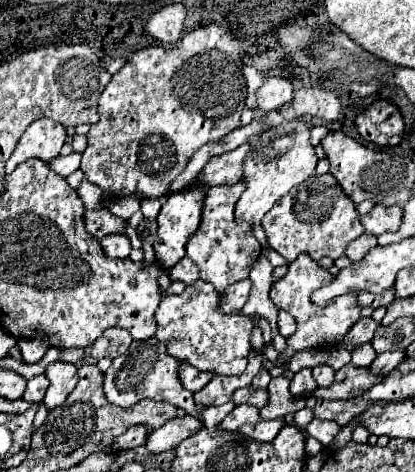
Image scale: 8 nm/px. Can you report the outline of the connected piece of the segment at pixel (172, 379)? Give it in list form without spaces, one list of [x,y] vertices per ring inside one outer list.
[[[149,338],[143,342],[131,342],[129,350],[125,354],[121,354],[119,358],[113,360],[113,364],[109,366],[109,370],[103,374],[103,392],[105,398],[121,408],[131,408],[133,404],[137,404],[143,398],[151,398],[151,400],[161,400],[161,402],[169,402],[177,408],[183,408],[189,416],[193,416],[195,412],[195,404],[193,404],[193,394],[187,392],[181,384],[179,384],[179,376],[177,376],[177,366],[181,362],[175,360],[173,356],[167,356],[167,348],[163,348],[163,344],[159,344],[159,340]]]

